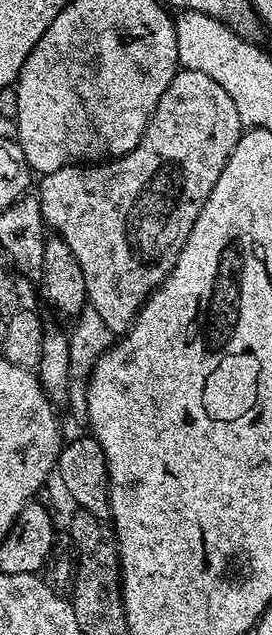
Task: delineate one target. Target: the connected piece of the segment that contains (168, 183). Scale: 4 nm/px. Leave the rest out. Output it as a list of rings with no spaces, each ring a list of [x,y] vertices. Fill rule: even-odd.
[[[181,68],[171,78],[167,90],[163,90],[163,98],[159,98],[159,102],[139,138],[135,150],[131,150],[126,156],[109,158],[104,162],[69,164],[66,168],[46,172],[40,177],[41,192],[39,191],[39,199],[45,223],[56,235],[65,240],[67,246],[75,254],[75,258],[79,260],[83,277],[86,279],[88,307],[95,309],[103,317],[103,323],[107,325],[107,330],[111,330],[114,334],[128,332],[133,324],[133,319],[137,317],[137,311],[144,306],[146,296],[154,288],[158,288],[171,274],[171,270],[191,234],[191,226],[195,226],[195,218],[199,218],[199,210],[203,210],[215,182],[219,182],[219,174],[223,174],[223,166],[227,166],[227,158],[231,154],[231,150],[235,150],[242,131],[243,125],[239,118],[239,110],[235,110],[235,102],[231,102],[227,90],[223,90],[223,86],[219,86],[219,82],[215,82],[215,78],[207,78],[207,74],[203,74],[199,70]]]

